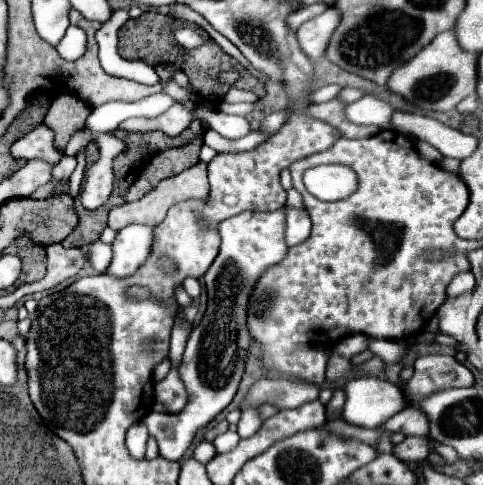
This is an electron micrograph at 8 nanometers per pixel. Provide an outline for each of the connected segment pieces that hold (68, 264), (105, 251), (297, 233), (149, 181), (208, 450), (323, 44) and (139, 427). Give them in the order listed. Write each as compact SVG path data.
M57 243L55 248L47 248L47 274L45 274L45 278L41 278L37 282L23 284L14 292L5 295L6 308L15 306L25 295L55 288L63 280L73 278L83 268L83 264L85 264L85 254L79 248L63 248L61 243Z
M101 240L89 244L87 262L95 268L95 272L99 272L99 274L105 272L105 268L107 268L109 262L111 262L111 256L113 256L113 252L111 252L111 246L109 246L109 244L105 244L105 242L101 242Z
M285 208L287 228L285 228L285 242L287 246L301 244L311 232L311 218L301 208Z
M203 136L195 138L191 144L185 144L181 148L171 148L171 150L163 150L163 152L155 154L151 160L151 166L135 180L135 184L129 188L125 200L127 202L139 200L147 192L151 192L155 188L155 184L159 184L161 180L177 176L179 172L197 164L201 144L203 144Z
M201 442L201 444L195 446L195 460L205 464L205 466L207 466L207 462L211 458L215 458L215 454L217 454L217 450L215 450L215 446L211 442Z
M327 8L323 14L307 20L305 24L301 24L301 28L297 30L297 40L299 40L299 48L311 58L323 58L323 52L327 48L327 42L333 34L333 30L337 28L341 18L341 12L335 8Z
M139 422L139 424L133 424L127 432L127 448L135 454L135 458L143 458L145 454L145 444L147 444L147 428Z

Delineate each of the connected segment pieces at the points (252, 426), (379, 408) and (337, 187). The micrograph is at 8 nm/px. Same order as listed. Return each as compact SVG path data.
M245 408L243 412L241 412L241 420L239 420L239 424L237 424L237 432L239 432L239 436L241 438L249 438L249 436L253 436L257 430L259 430L259 426L261 426L261 418L259 418L259 414L257 414L257 408Z
M373 376L355 378L355 380L345 382L343 390L345 390L345 406L341 410L341 418L361 428L381 428L381 424L385 424L395 412L405 408L401 388L381 378L373 378Z
M325 164L305 172L305 186L319 200L341 200L355 192L355 172L341 164Z

